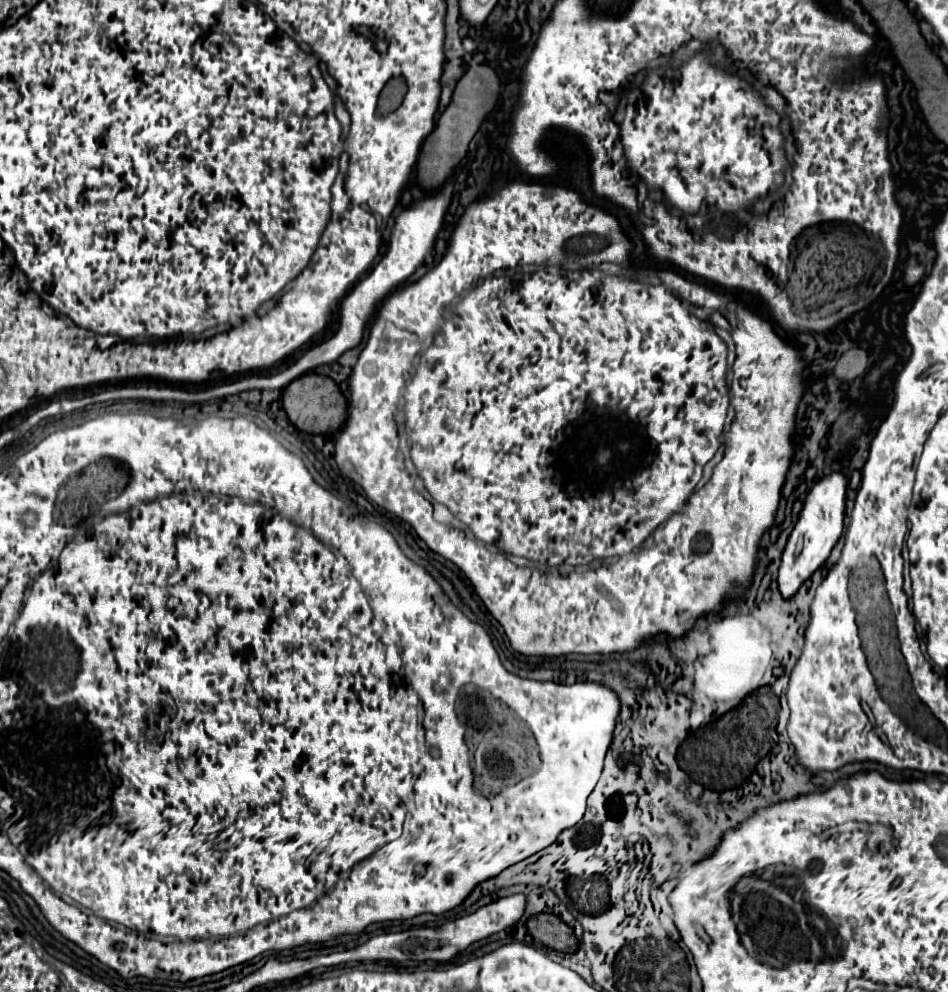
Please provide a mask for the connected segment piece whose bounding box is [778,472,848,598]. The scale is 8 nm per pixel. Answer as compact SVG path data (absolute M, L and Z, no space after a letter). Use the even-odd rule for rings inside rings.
M830 472L830 474L822 476L808 490L802 512L798 516L798 522L796 522L796 526L788 538L788 544L782 552L778 586L780 586L780 592L784 598L790 598L796 594L796 590L802 586L802 582L808 580L814 574L814 570L824 564L824 560L830 556L832 546L842 536L846 490L848 490L848 478L842 472Z

